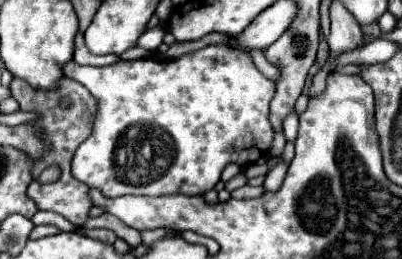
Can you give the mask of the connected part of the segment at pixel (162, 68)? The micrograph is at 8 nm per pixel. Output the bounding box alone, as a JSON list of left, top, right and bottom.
[63,47,275,197]

